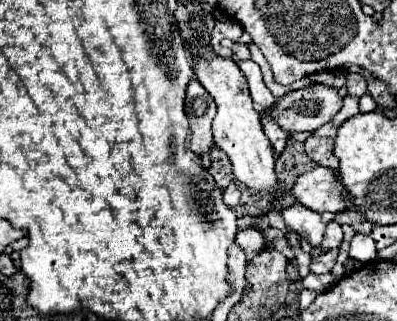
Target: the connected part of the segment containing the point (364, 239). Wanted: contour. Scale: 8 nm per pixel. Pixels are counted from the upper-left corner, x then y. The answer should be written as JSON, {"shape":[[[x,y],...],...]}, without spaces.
{"shape":[[[356,233],[349,244],[349,255],[351,258],[363,263],[377,260],[375,242],[370,235]]]}

